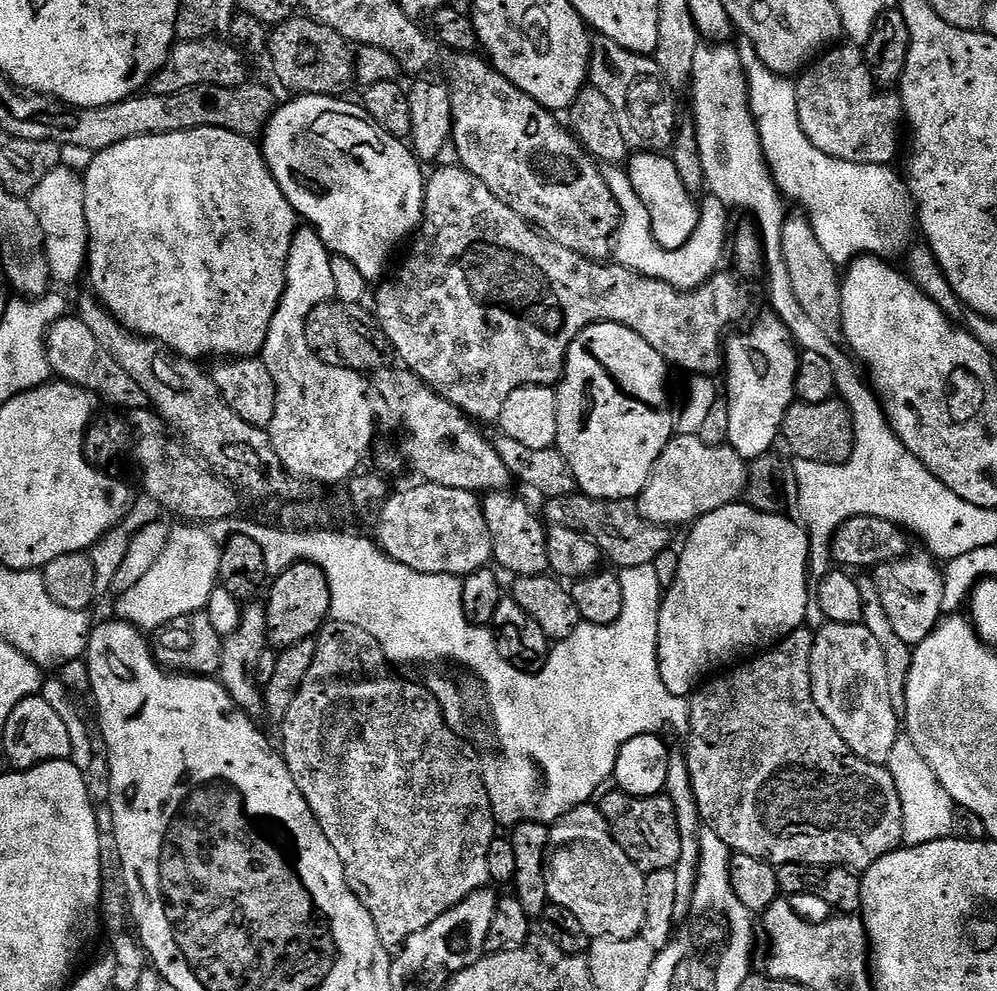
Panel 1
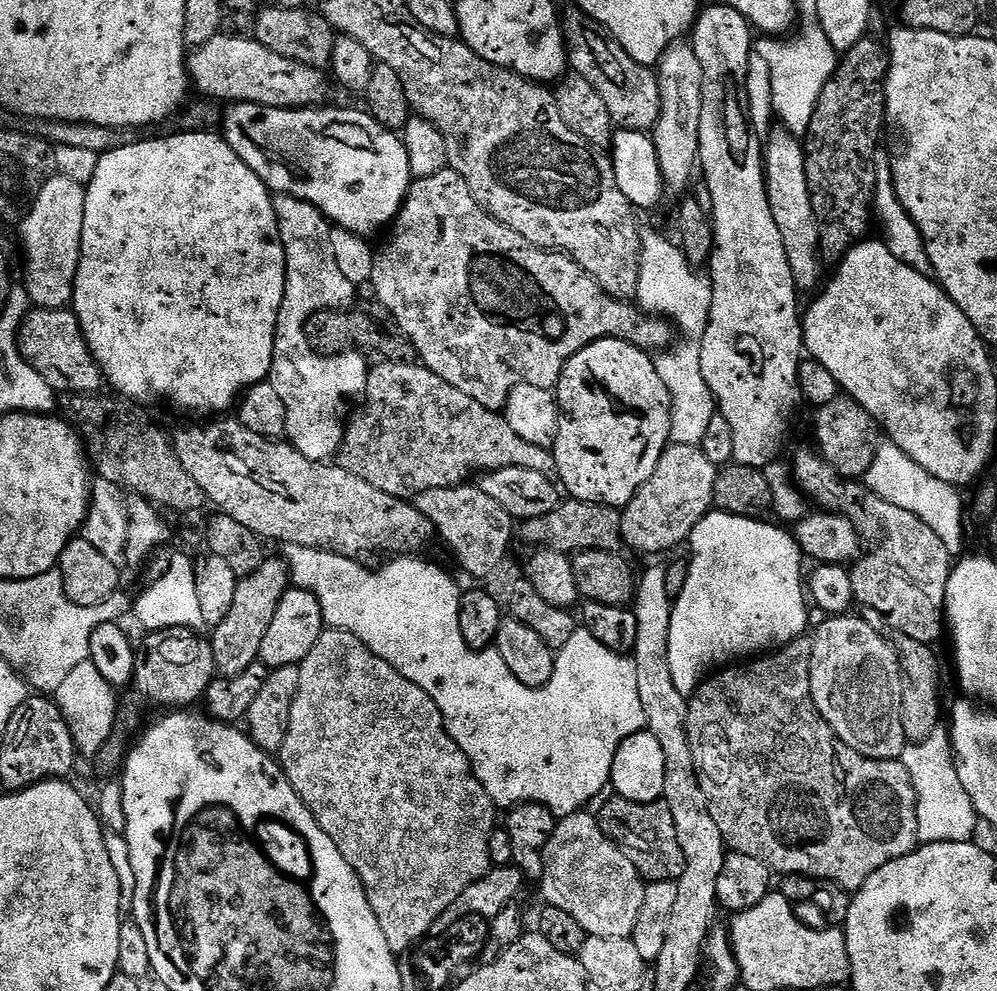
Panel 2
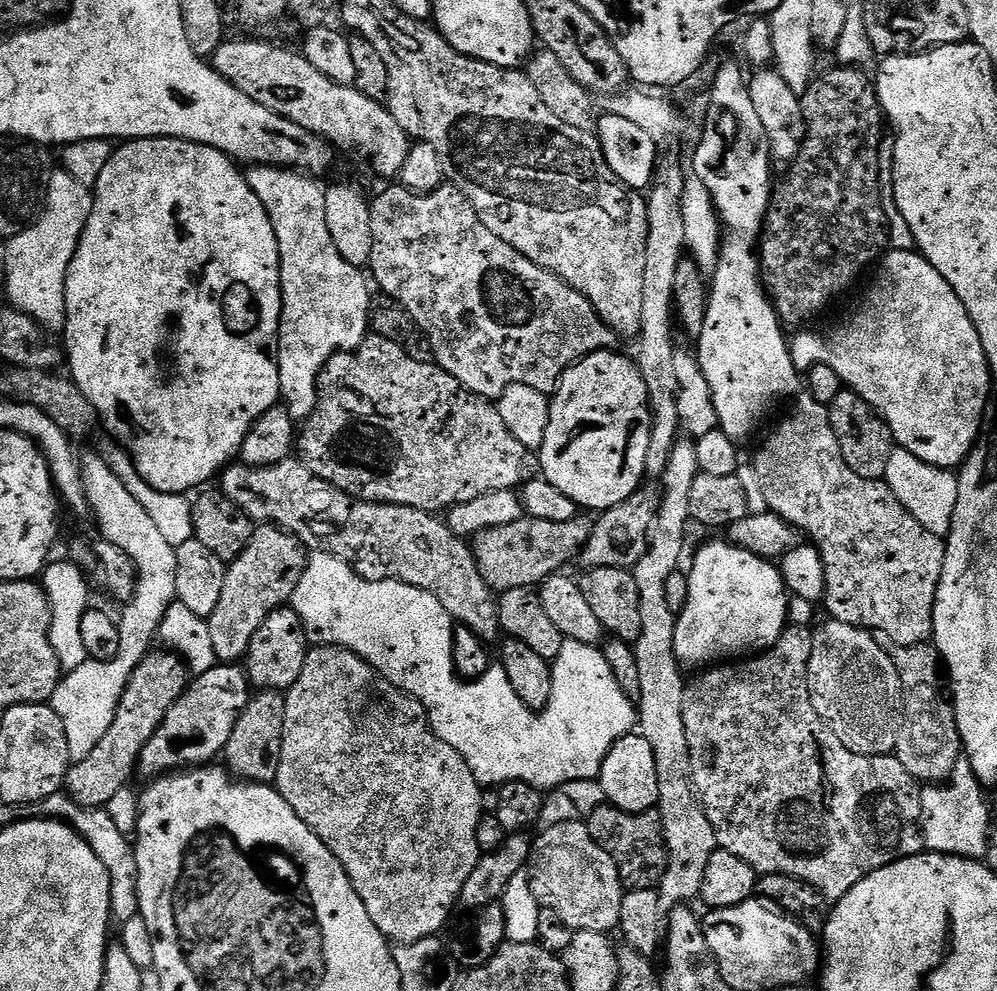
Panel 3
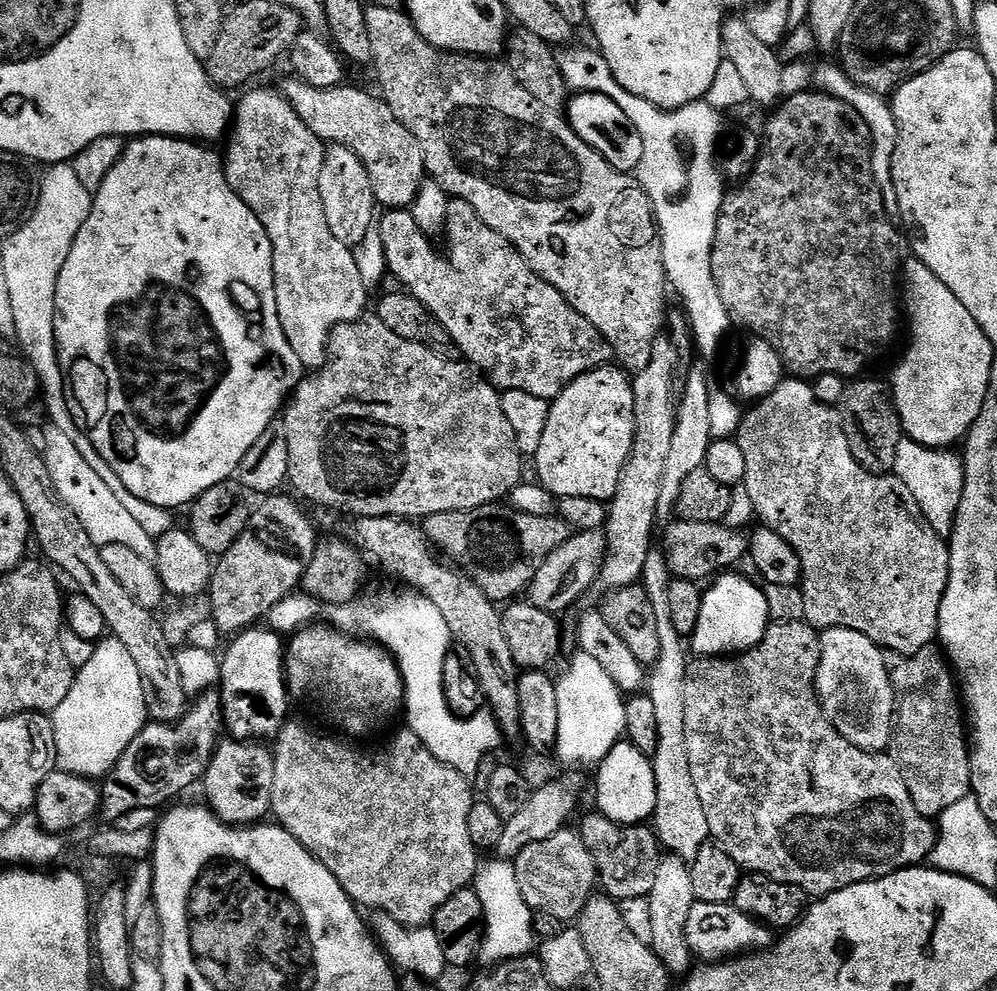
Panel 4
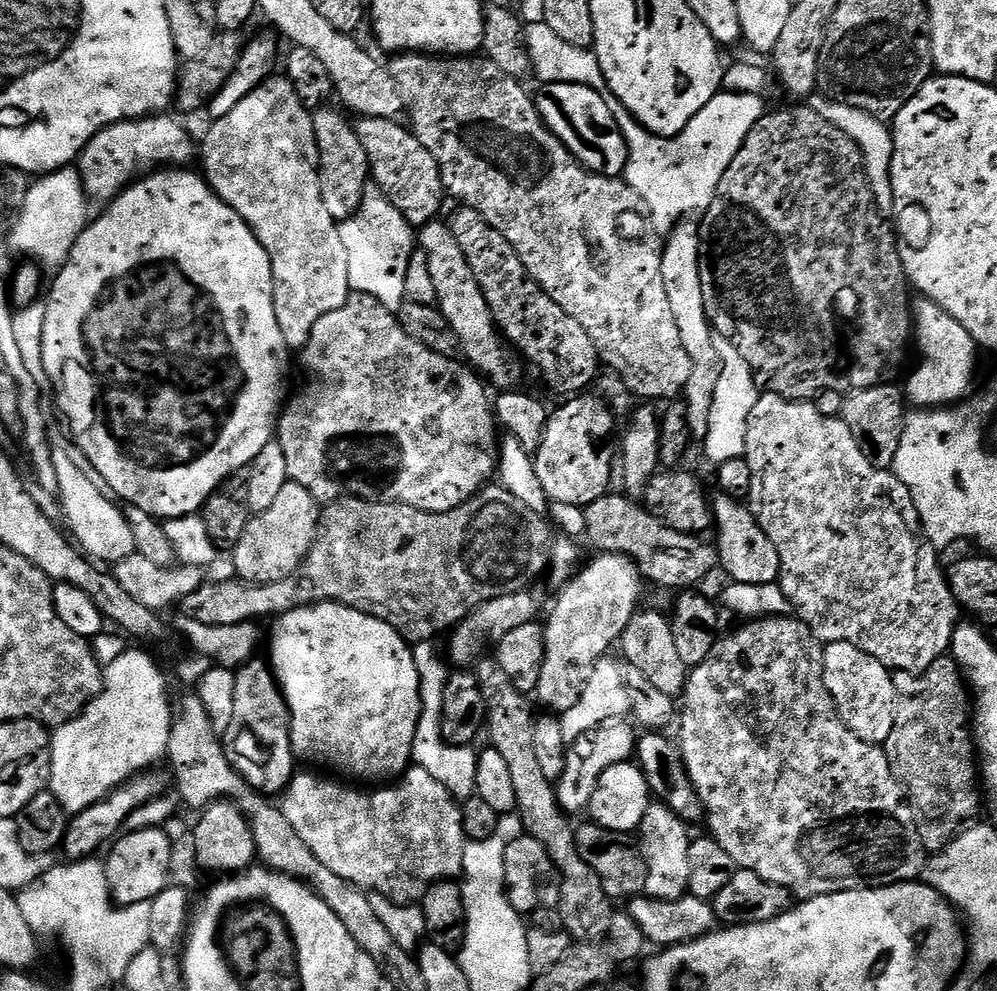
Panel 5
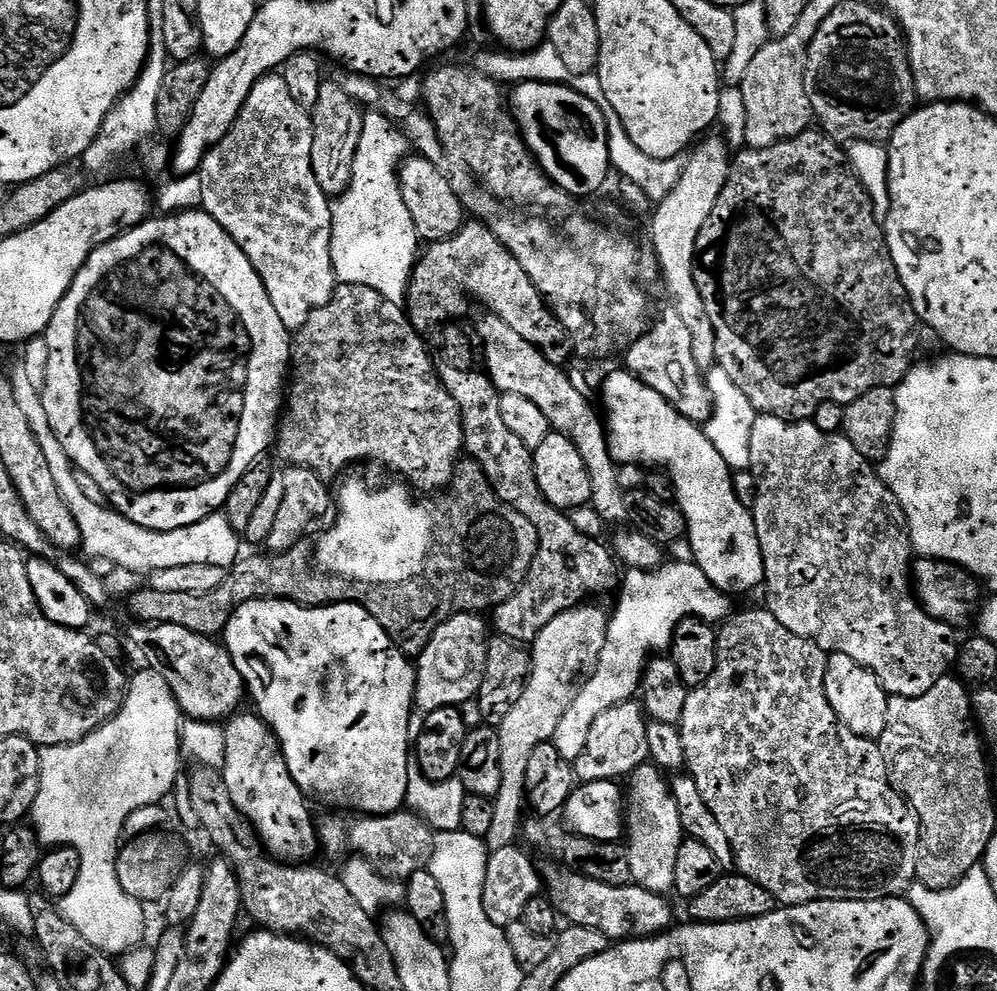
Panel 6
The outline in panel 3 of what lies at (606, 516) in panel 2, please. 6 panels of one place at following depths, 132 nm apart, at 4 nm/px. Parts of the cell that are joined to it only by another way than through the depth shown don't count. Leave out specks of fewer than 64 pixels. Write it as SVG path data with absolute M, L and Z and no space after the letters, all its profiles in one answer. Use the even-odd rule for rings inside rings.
M578 514L568 522L542 522L531 518L522 518L518 522L510 522L510 526L494 526L482 530L471 541L470 547L474 558L478 562L478 570L493 593L499 594L506 590L519 588L535 589L550 576L555 576L567 566L571 560L575 561L580 552L590 542L590 534L594 520L591 515Z

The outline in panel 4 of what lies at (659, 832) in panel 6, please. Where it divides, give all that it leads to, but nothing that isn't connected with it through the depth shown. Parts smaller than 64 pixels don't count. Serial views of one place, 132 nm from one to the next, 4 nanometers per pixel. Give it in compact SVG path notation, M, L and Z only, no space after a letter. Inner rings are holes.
M679 858L661 859L658 878L654 878L654 890L650 890L650 894L646 897L650 902L650 919L654 933L652 949L672 974L684 971L687 973L694 964L686 936L686 922L690 918L690 910L698 902L694 894L694 882L690 882L691 873L691 867Z

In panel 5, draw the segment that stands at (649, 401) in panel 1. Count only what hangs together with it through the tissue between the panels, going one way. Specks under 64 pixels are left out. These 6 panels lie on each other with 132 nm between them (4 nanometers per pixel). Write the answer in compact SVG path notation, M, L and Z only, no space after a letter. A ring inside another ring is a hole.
M580 394L569 404L553 411L548 418L548 425L539 448L534 453L538 479L542 481L542 490L546 490L549 501L570 502L574 506L584 508L598 498L609 495L612 484L612 468L614 472L614 456L612 460L612 431L616 428L616 420L612 412L596 396Z

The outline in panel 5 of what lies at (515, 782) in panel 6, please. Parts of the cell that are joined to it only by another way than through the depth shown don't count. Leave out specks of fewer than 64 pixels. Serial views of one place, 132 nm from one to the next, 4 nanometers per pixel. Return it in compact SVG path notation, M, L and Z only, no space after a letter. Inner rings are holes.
M617 552L600 554L583 565L580 571L559 589L560 597L552 608L548 620L544 624L546 634L546 658L542 662L542 678L538 678L534 696L545 704L545 709L556 714L570 710L579 700L584 684L592 672L592 668L600 659L607 657L608 647L619 641L620 635L630 626L632 617L636 615L640 604L640 584L642 577L640 568L628 556L620 556Z

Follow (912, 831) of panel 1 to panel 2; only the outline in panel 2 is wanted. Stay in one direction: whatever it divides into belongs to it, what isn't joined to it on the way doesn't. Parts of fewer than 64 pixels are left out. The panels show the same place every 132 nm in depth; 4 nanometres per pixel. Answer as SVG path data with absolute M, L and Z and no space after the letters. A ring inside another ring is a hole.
M937 726L925 740L908 742L899 761L906 766L910 782L916 791L916 814L920 844L971 841L978 819L970 794L958 782L956 758L952 755L952 742L947 731Z

